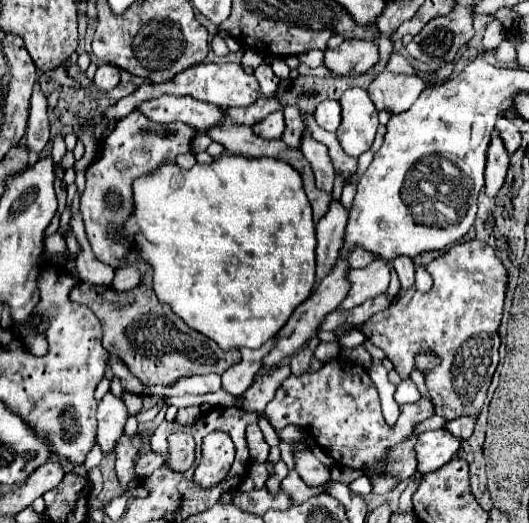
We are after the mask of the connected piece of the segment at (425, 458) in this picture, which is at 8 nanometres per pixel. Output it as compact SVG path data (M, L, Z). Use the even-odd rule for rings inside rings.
M437 429L437 431L421 433L419 441L415 445L417 459L419 459L419 467L417 469L421 473L439 469L441 465L449 463L457 455L461 443L463 443L463 439L455 437L447 429Z

